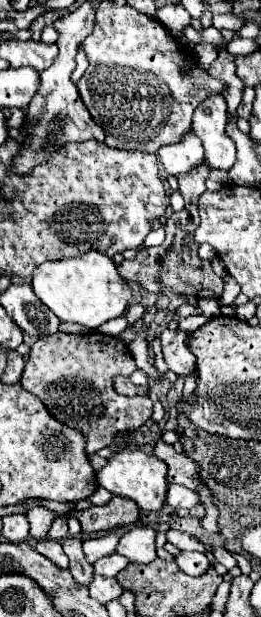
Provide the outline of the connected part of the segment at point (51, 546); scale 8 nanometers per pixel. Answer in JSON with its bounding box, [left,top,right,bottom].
[36,539,68,569]

